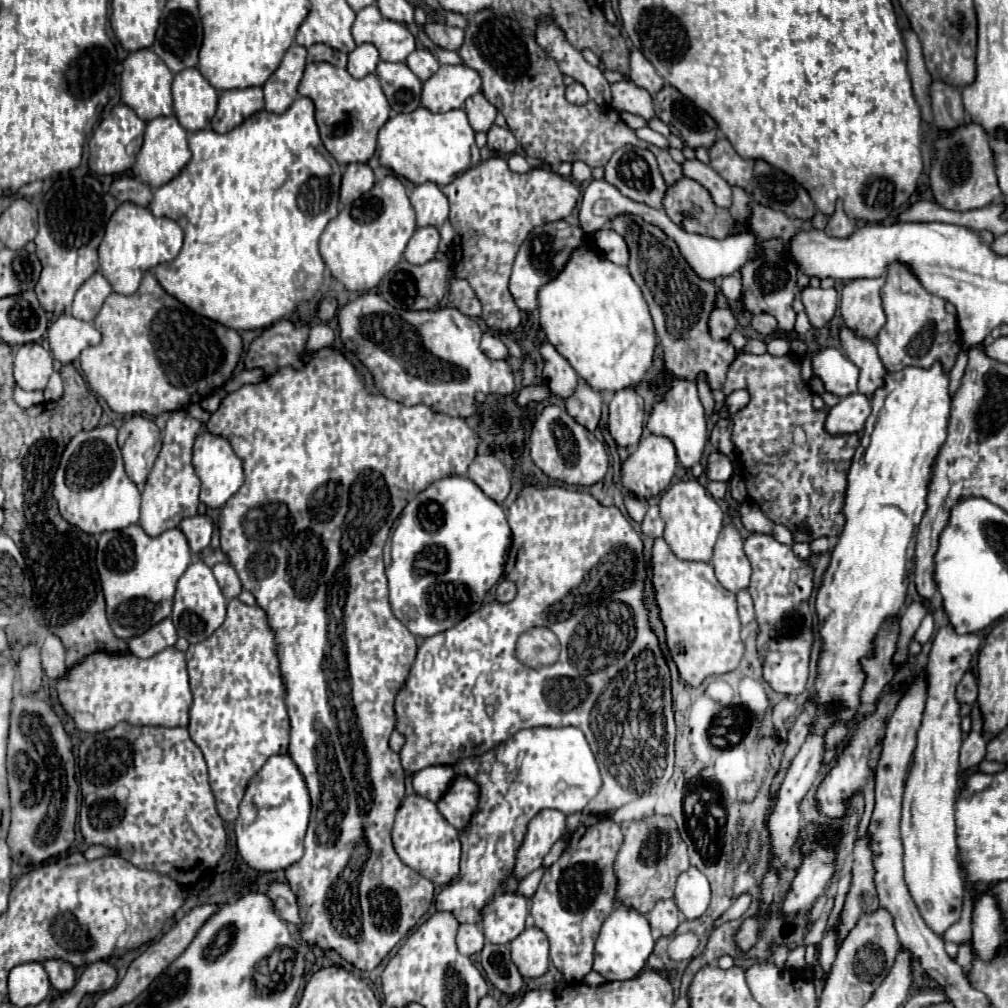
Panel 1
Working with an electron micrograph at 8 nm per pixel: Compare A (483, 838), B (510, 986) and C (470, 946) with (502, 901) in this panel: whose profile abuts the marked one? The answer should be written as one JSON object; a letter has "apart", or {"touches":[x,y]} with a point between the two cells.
{"A":{"touches":[486,905]},"B":{"touches":[497,944]},"C":{"touches":[483,931]}}

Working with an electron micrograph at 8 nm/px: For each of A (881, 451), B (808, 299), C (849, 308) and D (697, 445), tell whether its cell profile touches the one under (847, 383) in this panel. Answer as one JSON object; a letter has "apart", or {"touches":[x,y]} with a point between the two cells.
{"A":"apart","B":"apart","C":"apart","D":"apart"}

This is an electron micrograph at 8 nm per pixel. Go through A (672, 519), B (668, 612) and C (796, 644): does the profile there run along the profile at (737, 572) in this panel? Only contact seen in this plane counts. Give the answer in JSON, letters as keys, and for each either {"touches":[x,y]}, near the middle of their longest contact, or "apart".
{"A":{"touches":[716,541]},"B":{"touches":[722,585]},"C":{"touches":[749,563]}}

